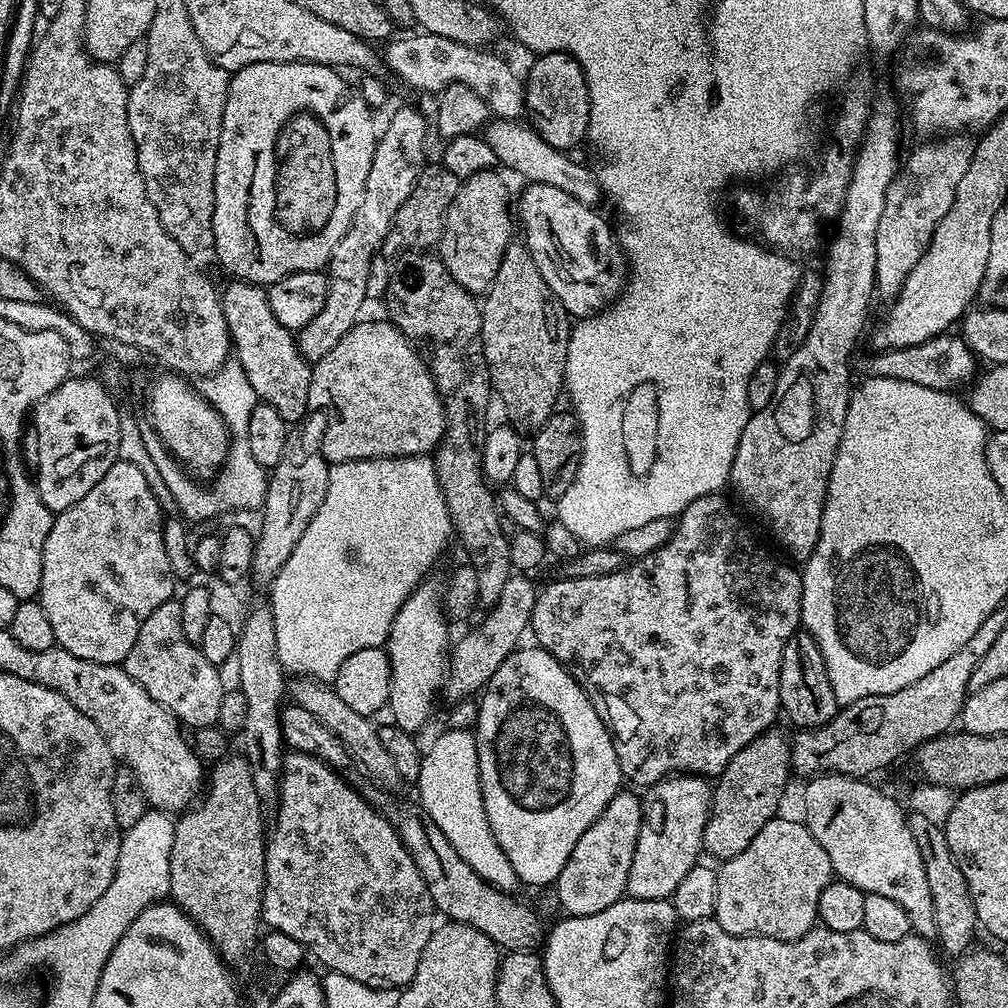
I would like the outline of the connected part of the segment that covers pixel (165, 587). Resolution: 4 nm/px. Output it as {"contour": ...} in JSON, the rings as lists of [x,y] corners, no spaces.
{"contour":[[[117,459],[116,463],[110,466],[110,470],[106,470],[106,474],[102,474],[102,482],[98,482],[94,490],[88,491],[83,498],[78,498],[78,502],[74,502],[74,506],[70,506],[65,512],[55,513],[50,534],[46,534],[46,546],[42,554],[42,582],[38,599],[42,610],[46,610],[46,618],[50,618],[50,626],[54,630],[54,638],[59,647],[70,650],[70,654],[78,654],[78,658],[86,658],[90,662],[123,665],[126,654],[130,654],[130,646],[134,646],[134,638],[138,638],[142,622],[146,622],[146,618],[151,612],[158,610],[162,602],[171,600],[174,596],[172,592],[174,577],[170,570],[170,558],[166,558],[166,546],[162,542],[165,519],[155,491],[150,488],[150,483],[146,482],[146,475],[142,474],[137,465],[131,465],[130,462],[121,459]]]}

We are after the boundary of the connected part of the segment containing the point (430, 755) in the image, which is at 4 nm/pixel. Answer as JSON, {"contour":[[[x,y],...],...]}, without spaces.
{"contour":[[[448,728],[433,742],[427,745],[420,777],[414,782],[420,787],[419,807],[427,819],[450,841],[450,846],[462,856],[462,862],[481,876],[487,884],[511,893],[518,881],[514,874],[514,866],[510,866],[510,858],[502,854],[494,834],[490,830],[490,822],[486,818],[486,810],[482,802],[482,786],[478,774],[478,746],[476,737],[469,730]]]}

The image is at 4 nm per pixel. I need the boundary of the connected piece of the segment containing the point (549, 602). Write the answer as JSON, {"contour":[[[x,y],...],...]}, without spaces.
{"contour":[[[723,495],[703,496],[690,502],[675,521],[672,534],[666,543],[654,550],[625,563],[623,568],[610,574],[590,578],[563,578],[539,589],[536,605],[532,611],[531,635],[536,635],[535,643],[545,648],[582,686],[590,698],[594,710],[602,718],[612,735],[614,750],[618,758],[620,775],[632,784],[647,786],[656,784],[673,774],[691,774],[705,778],[719,777],[725,766],[754,738],[763,736],[773,727],[776,715],[781,715],[779,698],[779,668],[782,666],[782,652],[790,638],[801,627],[803,575],[791,568],[791,563],[783,564],[776,556],[771,556],[752,536],[740,536],[740,520],[736,512],[723,500]]]}

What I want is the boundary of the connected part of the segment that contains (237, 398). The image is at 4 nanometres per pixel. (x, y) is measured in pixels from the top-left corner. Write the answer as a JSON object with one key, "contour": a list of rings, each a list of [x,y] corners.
{"contour":[[[230,360],[218,371],[203,377],[198,388],[202,397],[223,417],[224,424],[228,427],[230,441],[227,458],[224,460],[222,471],[217,475],[216,479],[218,480],[213,490],[208,490],[198,486],[195,479],[192,481],[186,478],[187,473],[165,445],[161,443],[159,437],[147,437],[146,448],[158,467],[166,488],[170,489],[176,498],[180,514],[190,522],[214,518],[232,509],[248,512],[261,511],[268,489],[269,473],[267,469],[259,466],[258,462],[255,461],[249,444],[250,414],[253,413],[254,406],[258,403],[253,386],[246,378],[245,371],[242,370],[239,361]]]}

